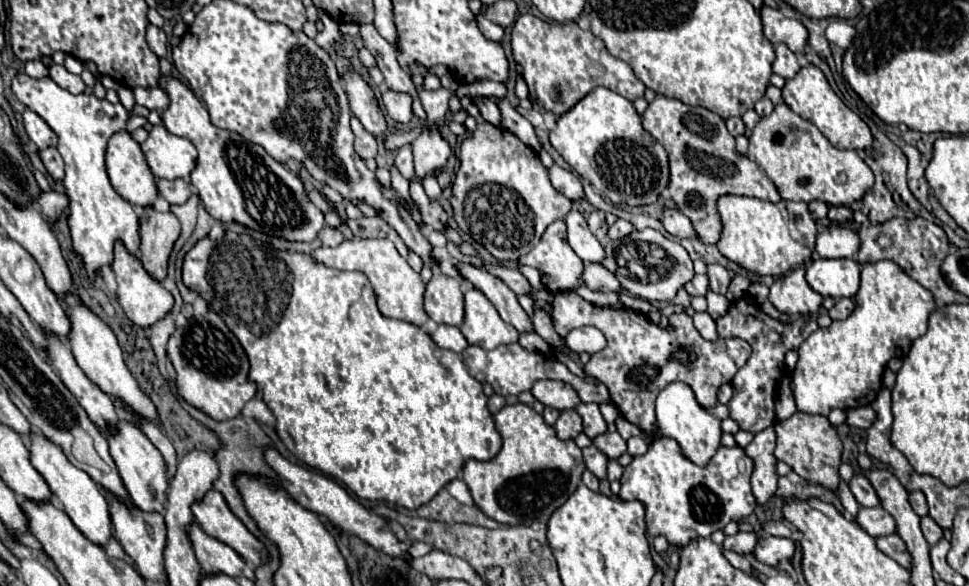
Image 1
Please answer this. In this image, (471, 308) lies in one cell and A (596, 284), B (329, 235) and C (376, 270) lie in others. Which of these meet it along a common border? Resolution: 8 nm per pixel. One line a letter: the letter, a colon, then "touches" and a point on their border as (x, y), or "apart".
A: apart
B: apart
C: apart

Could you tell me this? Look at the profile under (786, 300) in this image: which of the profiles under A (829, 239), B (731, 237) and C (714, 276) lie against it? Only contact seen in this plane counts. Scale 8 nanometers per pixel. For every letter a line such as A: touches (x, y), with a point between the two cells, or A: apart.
A: apart
B: touches (788, 271)
C: apart

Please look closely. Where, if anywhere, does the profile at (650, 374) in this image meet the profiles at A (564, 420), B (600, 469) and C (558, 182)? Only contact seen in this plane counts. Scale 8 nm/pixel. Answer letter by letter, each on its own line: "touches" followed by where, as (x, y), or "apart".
A: apart
B: apart
C: apart

